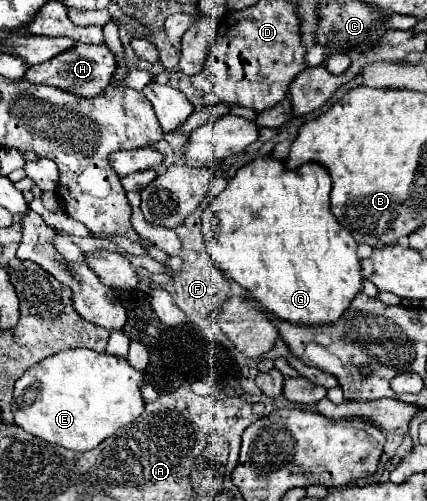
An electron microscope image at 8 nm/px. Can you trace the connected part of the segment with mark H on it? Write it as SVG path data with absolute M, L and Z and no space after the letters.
M78 44L76 48L62 52L48 62L42 62L38 66L30 66L30 70L26 72L26 80L34 82L34 84L56 86L56 88L62 88L62 90L72 92L76 96L92 98L92 96L100 94L110 84L114 70L116 70L116 60L114 60L114 54L106 46Z

